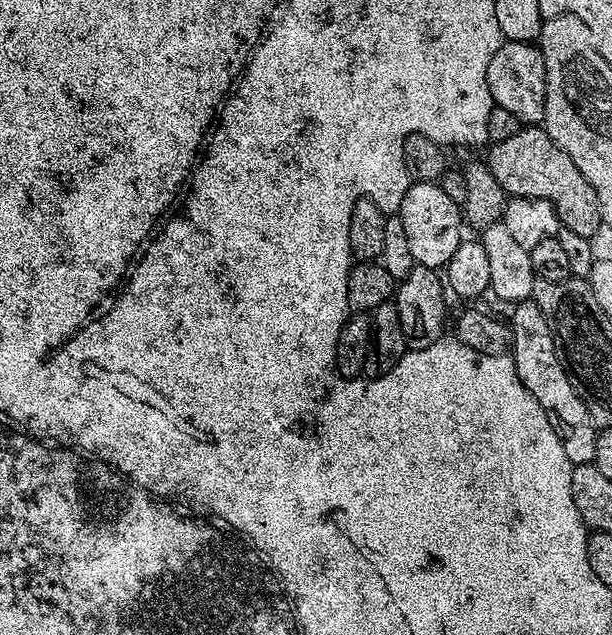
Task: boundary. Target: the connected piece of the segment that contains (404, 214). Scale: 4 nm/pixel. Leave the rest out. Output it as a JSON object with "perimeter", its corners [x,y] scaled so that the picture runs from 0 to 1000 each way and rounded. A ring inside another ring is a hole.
{"perimeter":[[[673,285],[668,287],[663,298],[663,310],[657,310],[650,342],[657,348],[657,361],[663,361],[663,373],[670,384],[670,405],[676,405],[680,416],[708,424],[730,422],[735,405],[742,405],[742,392],[748,392],[748,386],[755,380],[755,369],[752,370],[752,351],[755,357],[753,321],[735,317],[729,298],[722,298],[717,287],[683,288]]]}

